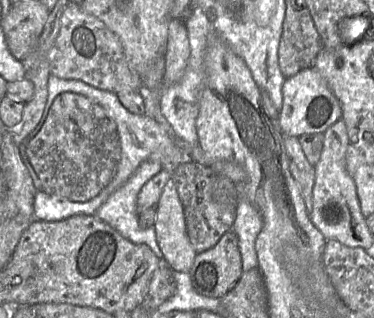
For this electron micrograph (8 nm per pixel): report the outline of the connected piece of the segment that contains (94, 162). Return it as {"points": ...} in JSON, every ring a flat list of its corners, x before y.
{"points":[[64,92,56,96,44,124,29,140,25,152,43,185,43,192,73,202,87,202,98,196,115,176,121,158,116,123,101,106,85,96,72,92]]}

